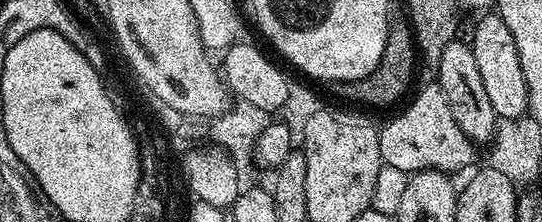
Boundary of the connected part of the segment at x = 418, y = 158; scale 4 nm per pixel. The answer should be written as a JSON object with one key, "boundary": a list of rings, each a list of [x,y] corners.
{"boundary":[[[439,83],[428,84],[419,89],[416,97],[411,97],[412,105],[405,112],[400,112],[385,128],[379,129],[380,134],[380,159],[384,164],[394,166],[406,173],[425,172],[432,168],[435,172],[457,174],[463,168],[473,167],[472,159],[478,152],[477,145],[473,144],[466,134],[458,128],[458,122],[454,122],[454,114],[450,114],[450,106],[446,102],[446,94],[442,94]]]}

